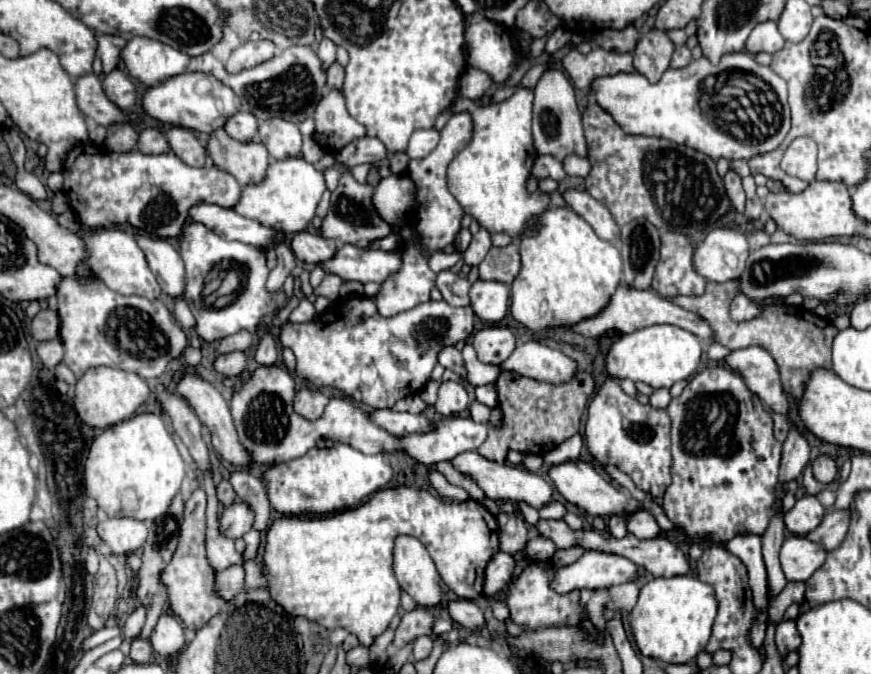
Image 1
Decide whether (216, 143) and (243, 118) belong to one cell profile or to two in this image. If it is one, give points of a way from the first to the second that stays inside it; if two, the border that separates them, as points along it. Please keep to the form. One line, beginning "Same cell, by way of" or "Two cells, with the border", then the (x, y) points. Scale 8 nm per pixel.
Two cells, with the border (224, 128), (225, 132), (227, 132), (227, 134), (231, 136), (231, 138), (234, 138), (235, 140), (240, 140), (241, 142), (257, 140)

